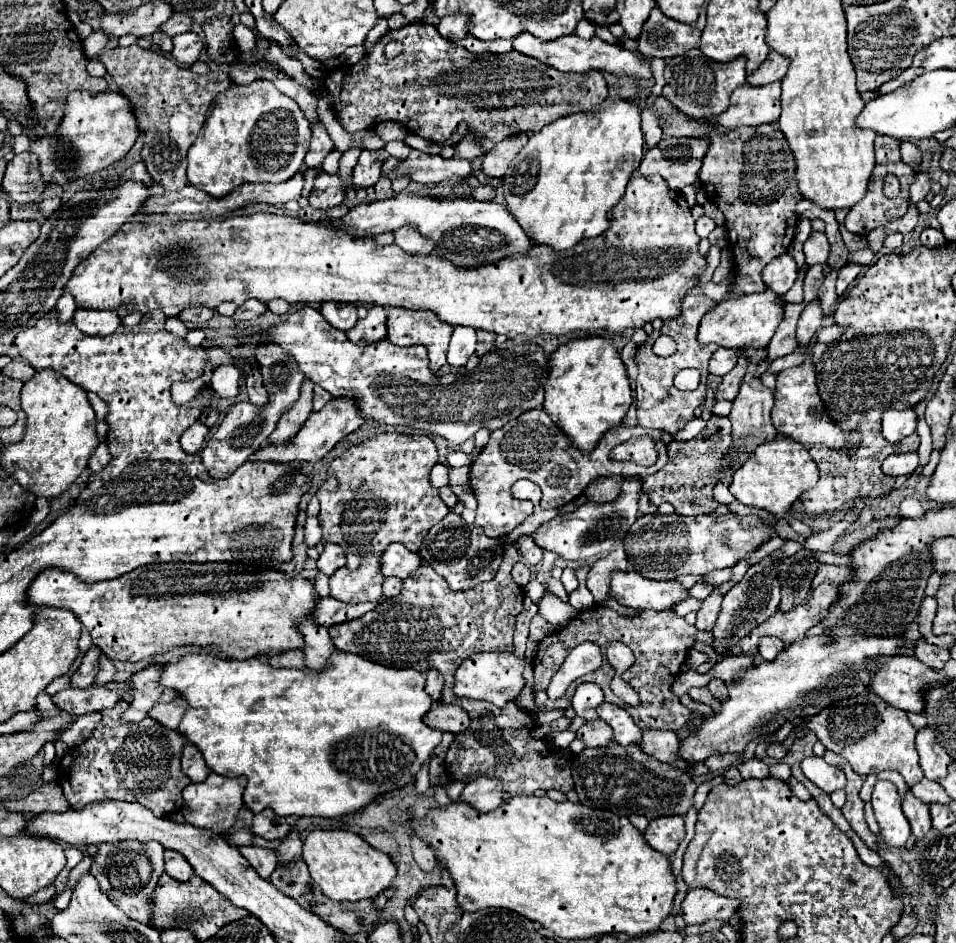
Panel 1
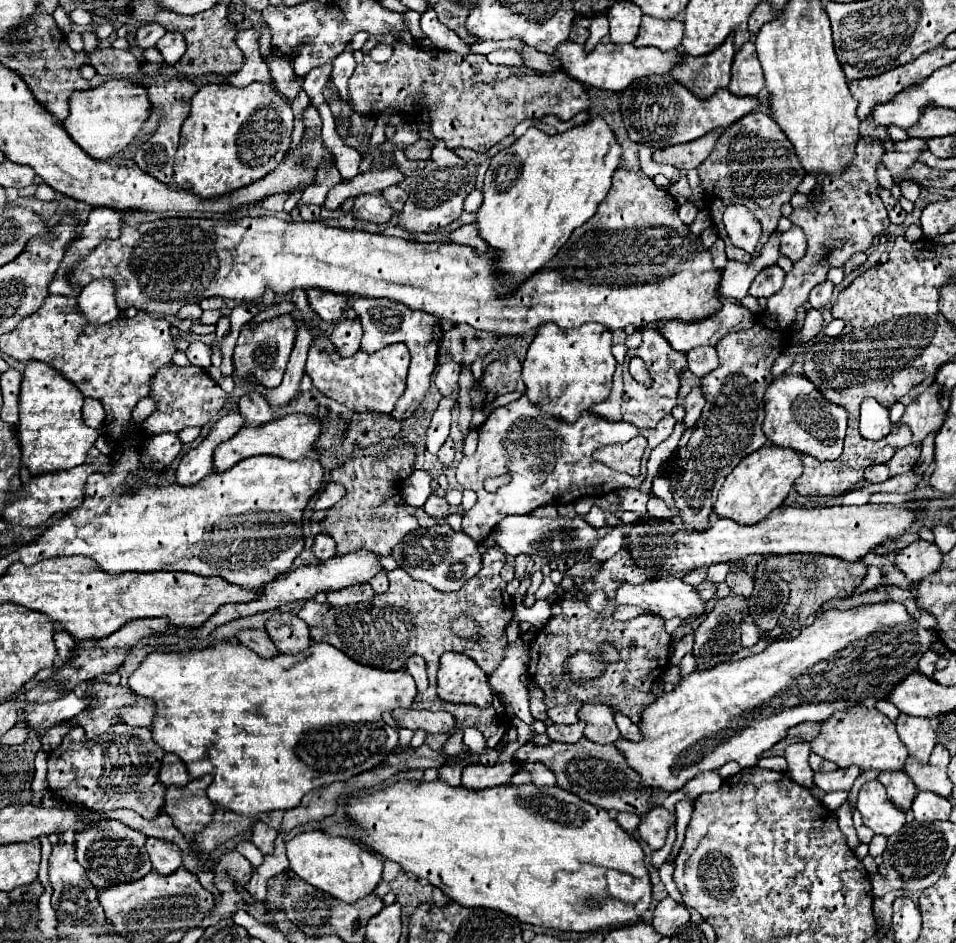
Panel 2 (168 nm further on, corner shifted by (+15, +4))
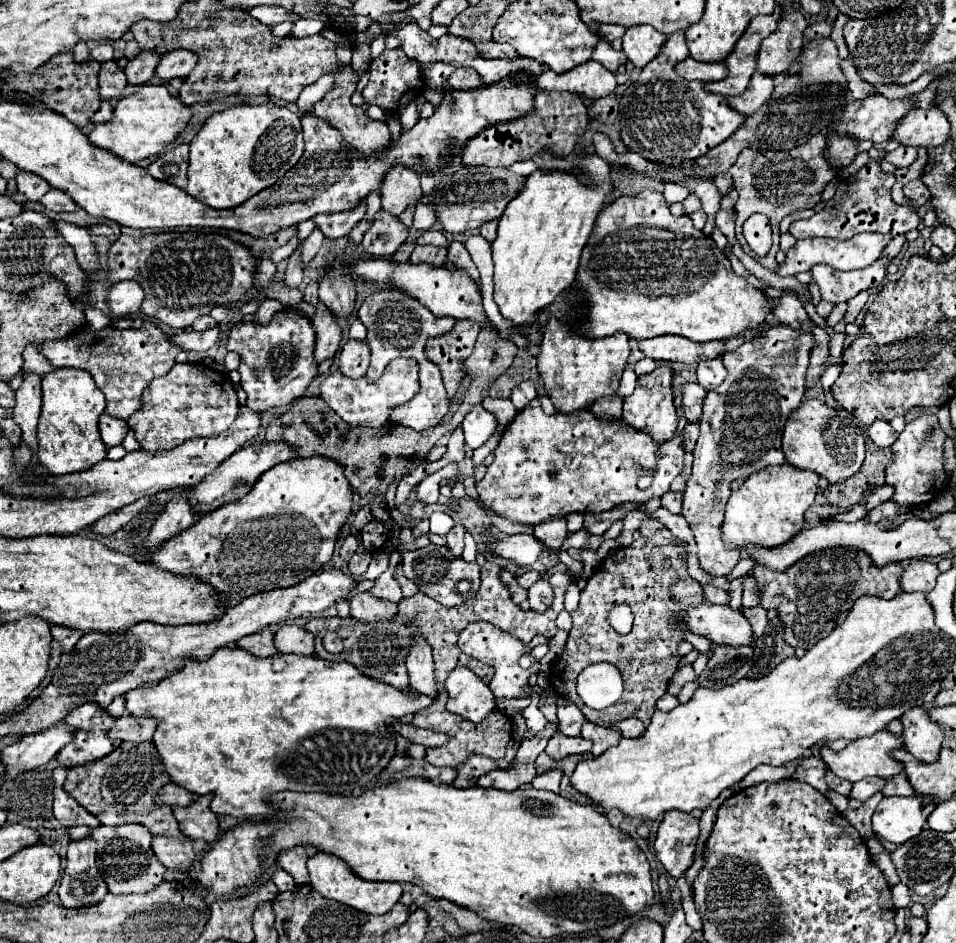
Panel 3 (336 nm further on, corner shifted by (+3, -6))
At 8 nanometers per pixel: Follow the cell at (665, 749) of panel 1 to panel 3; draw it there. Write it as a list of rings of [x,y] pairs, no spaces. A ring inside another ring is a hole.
[[[625,718],[625,720],[619,720],[613,728],[621,730],[621,734],[623,734],[625,738],[639,738],[639,736],[645,734],[645,726],[643,726],[643,722],[637,720],[637,718]]]

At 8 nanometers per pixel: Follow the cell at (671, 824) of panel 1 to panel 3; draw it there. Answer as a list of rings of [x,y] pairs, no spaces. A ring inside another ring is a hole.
[[[669,810],[663,816],[653,846],[659,862],[673,878],[679,878],[693,864],[697,836],[699,820],[695,820],[691,814]]]

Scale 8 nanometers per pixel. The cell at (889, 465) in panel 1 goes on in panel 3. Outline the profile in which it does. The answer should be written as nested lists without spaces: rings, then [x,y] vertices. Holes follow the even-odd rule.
[[[883,484],[883,486],[875,488],[875,490],[869,494],[867,502],[865,502],[867,510],[871,510],[871,508],[879,506],[879,504],[881,504],[881,502],[885,502],[885,500],[891,500],[891,498],[893,498],[893,492],[895,492],[895,488],[893,488],[893,486],[889,486],[889,484]]]

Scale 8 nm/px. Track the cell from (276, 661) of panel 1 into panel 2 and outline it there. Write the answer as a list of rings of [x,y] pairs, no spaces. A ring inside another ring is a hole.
[[[243,628],[243,630],[237,632],[237,640],[243,646],[251,648],[253,652],[257,652],[261,658],[273,658],[273,656],[279,654],[277,648],[275,648],[275,644],[271,642],[271,638],[267,636],[267,632],[263,628],[259,628],[259,630]]]

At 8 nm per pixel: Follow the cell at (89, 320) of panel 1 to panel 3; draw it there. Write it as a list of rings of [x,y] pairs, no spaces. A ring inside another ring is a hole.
[[[123,280],[109,288],[107,292],[107,306],[111,312],[111,320],[119,320],[125,316],[131,316],[139,310],[143,300],[141,286],[135,280]]]

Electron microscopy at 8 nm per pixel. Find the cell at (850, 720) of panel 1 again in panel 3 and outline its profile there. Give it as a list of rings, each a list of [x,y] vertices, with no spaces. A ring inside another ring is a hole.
[[[881,730],[875,732],[873,736],[865,736],[865,738],[857,738],[853,742],[847,744],[847,748],[835,752],[835,750],[821,750],[821,758],[825,762],[825,766],[839,778],[845,778],[849,782],[857,782],[863,780],[867,776],[879,776],[879,778],[891,778],[903,772],[903,764],[897,762],[895,758],[891,758],[891,752],[903,748],[903,736],[897,736],[889,730]]]

